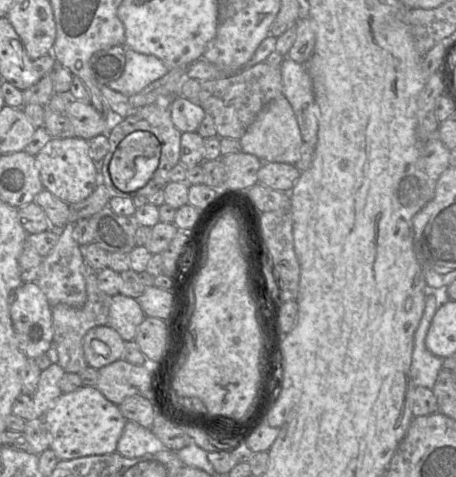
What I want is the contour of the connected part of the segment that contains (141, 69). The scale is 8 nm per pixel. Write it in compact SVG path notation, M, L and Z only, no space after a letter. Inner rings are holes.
M125 47L125 58L123 74L107 86L127 97L138 94L169 72L162 61L153 55L141 54Z

